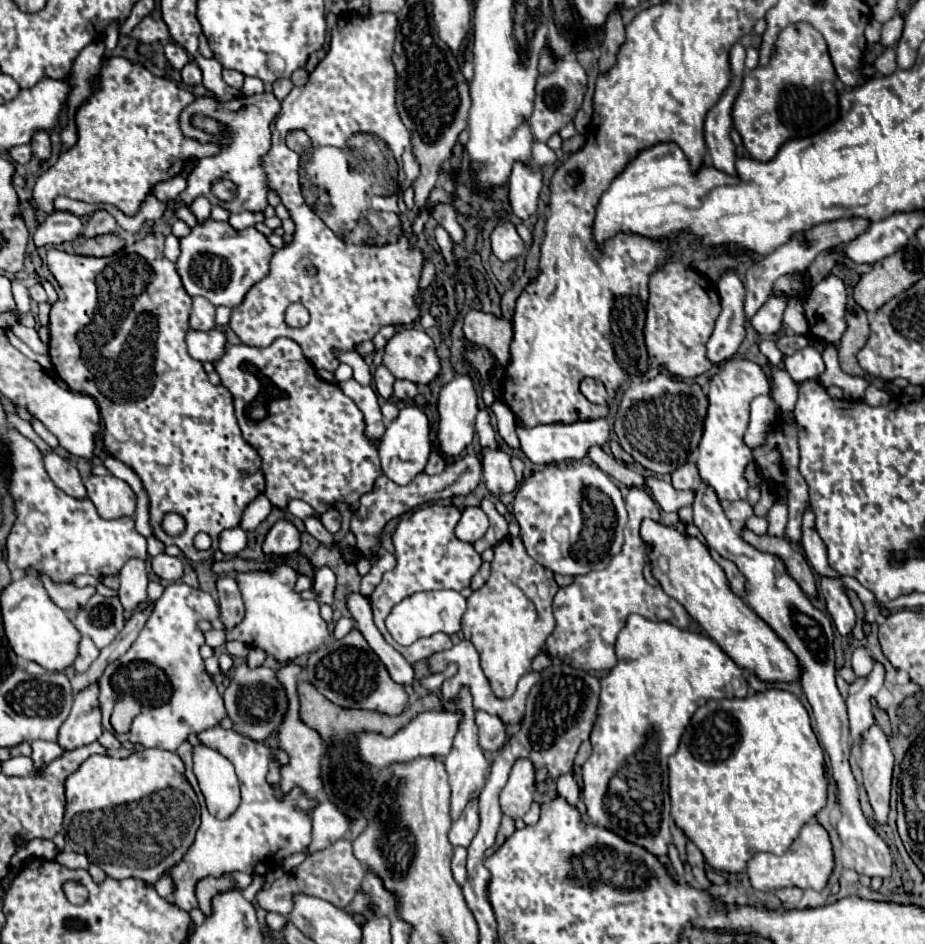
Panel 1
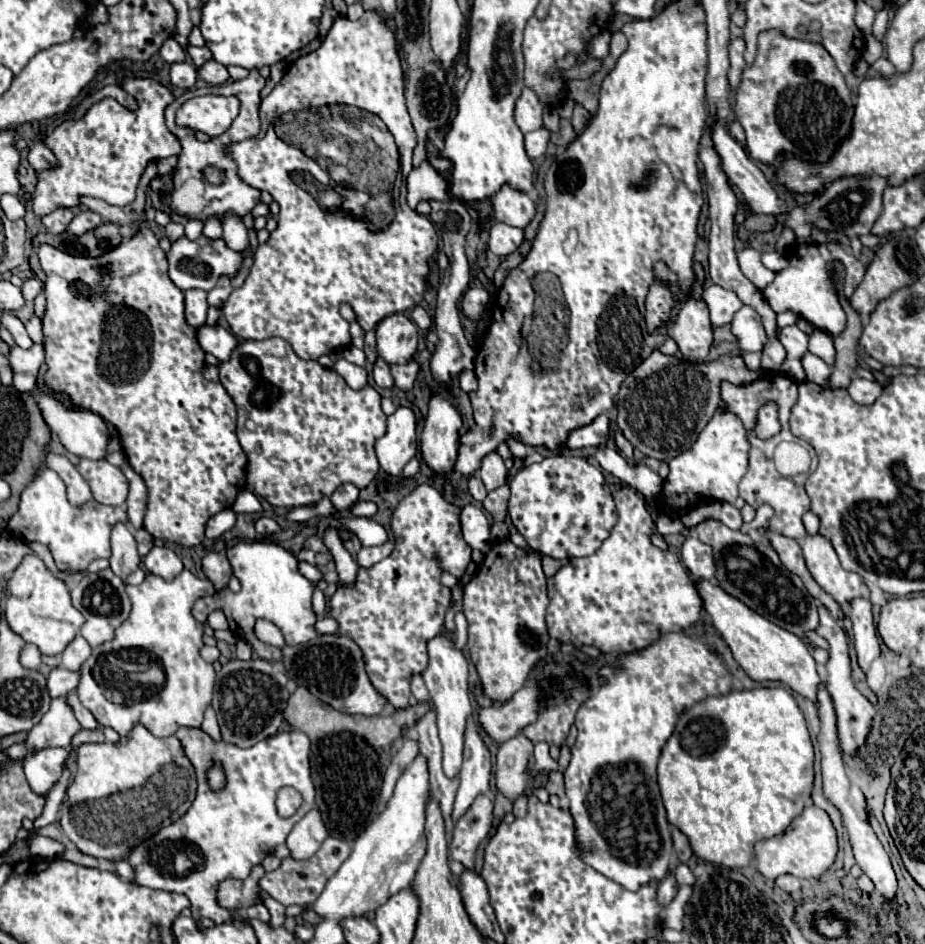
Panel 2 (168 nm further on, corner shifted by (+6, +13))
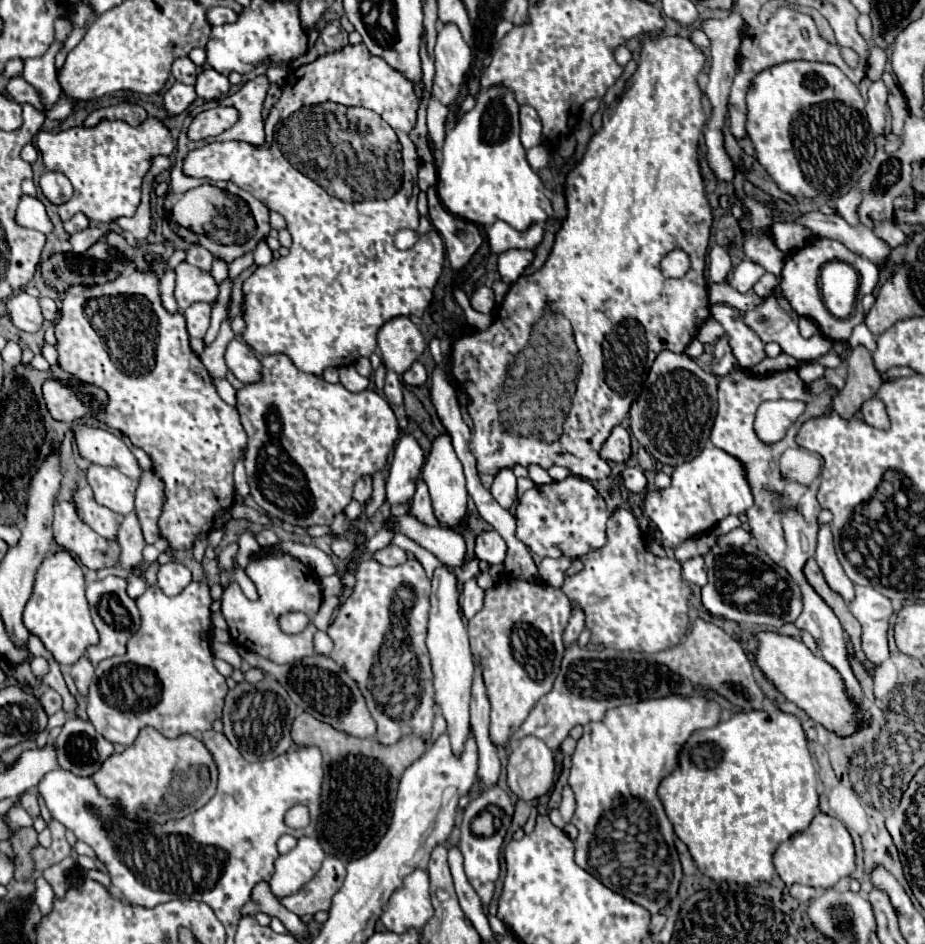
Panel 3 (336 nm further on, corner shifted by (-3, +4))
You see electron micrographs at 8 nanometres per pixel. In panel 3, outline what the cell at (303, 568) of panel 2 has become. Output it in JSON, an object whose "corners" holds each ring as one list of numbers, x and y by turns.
{"corners":[[338,576,322,578,322,592,324,592,324,596,338,596,340,594,340,578]]}

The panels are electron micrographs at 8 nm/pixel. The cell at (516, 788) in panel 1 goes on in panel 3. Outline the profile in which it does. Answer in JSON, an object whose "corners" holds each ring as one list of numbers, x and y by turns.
{"corners":[[526,736,510,754,508,786,522,800,536,800,552,788,554,766,552,750,540,738]]}

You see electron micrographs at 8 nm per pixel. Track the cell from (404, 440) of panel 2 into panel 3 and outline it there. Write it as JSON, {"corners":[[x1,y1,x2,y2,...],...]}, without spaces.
{"corners":[[404,434,394,448,392,464,386,480,386,500,392,506,408,504,414,496,414,484,420,478,424,464,424,452,418,446,416,438]]}

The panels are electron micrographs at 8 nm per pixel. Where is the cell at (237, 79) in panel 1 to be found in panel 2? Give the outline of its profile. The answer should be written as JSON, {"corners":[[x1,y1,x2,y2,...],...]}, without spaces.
{"corners":[[215,59,207,61,197,73,199,73,199,77,201,77,203,81,207,81,207,83,211,83,211,85,223,85,223,83,229,81,229,71,227,71,227,67,221,65,221,63,217,63]]}

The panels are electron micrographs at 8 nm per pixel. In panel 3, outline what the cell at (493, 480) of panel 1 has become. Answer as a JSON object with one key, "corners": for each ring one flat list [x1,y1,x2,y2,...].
{"corners":[[500,470,490,486,490,492,494,496,494,500,502,506,502,508,510,508,516,500,516,476,512,470]]}

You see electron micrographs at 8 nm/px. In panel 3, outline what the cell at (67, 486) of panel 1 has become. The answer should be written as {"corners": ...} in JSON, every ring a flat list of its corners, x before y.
{"corners":[[90,486,78,488,76,494,74,494,74,500,76,500,78,516,80,516,94,532,98,532,98,534,100,534,102,538,106,538,106,540,116,540,118,516,116,516,112,510,96,504]]}

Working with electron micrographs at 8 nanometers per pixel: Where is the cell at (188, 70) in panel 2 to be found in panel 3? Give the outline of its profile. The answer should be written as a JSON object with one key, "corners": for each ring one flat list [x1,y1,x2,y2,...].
{"corners":[[176,82,166,94,164,94,164,110,168,116,178,116,182,114,192,102,196,100,196,92,194,86,182,86,180,82]]}

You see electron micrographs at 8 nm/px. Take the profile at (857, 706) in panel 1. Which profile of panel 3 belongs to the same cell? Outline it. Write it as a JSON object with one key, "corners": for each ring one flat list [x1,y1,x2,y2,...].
{"corners":[[856,586,856,596,848,604,850,612,862,624,862,650,880,666,888,658,888,620,892,616,892,604,886,596,870,586]]}

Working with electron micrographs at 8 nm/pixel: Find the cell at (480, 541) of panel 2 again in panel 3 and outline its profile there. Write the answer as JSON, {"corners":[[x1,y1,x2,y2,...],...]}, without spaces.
{"corners":[[486,530,480,532,476,538,476,558,486,560,490,566,492,564,502,564,506,558,506,544,500,538,498,532]]}

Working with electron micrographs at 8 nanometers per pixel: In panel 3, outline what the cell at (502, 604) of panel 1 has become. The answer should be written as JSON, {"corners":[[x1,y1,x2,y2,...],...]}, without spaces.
{"corners":[[504,576,502,582,486,590,482,610,468,622,468,636,472,652,482,658,484,666,484,682,492,704,490,740,494,746,506,746,534,704,552,690,564,654,562,634,570,612,568,596,544,582,518,582]]}

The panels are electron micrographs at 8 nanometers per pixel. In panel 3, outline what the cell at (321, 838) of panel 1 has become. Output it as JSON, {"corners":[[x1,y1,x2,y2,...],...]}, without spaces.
{"corners":[[300,838,298,846,288,854,280,856,278,862,274,864,276,872,270,880,270,888,274,896,286,898,296,894,306,882,314,878,324,858,326,854,316,838]]}

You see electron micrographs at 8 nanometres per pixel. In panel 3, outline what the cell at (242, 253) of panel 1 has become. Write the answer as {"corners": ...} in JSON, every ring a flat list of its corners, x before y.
{"corners":[[180,262,174,268,174,274,174,298,182,310,186,310,194,302,212,302,216,298,218,286,210,274,202,274,196,266,188,262]]}

